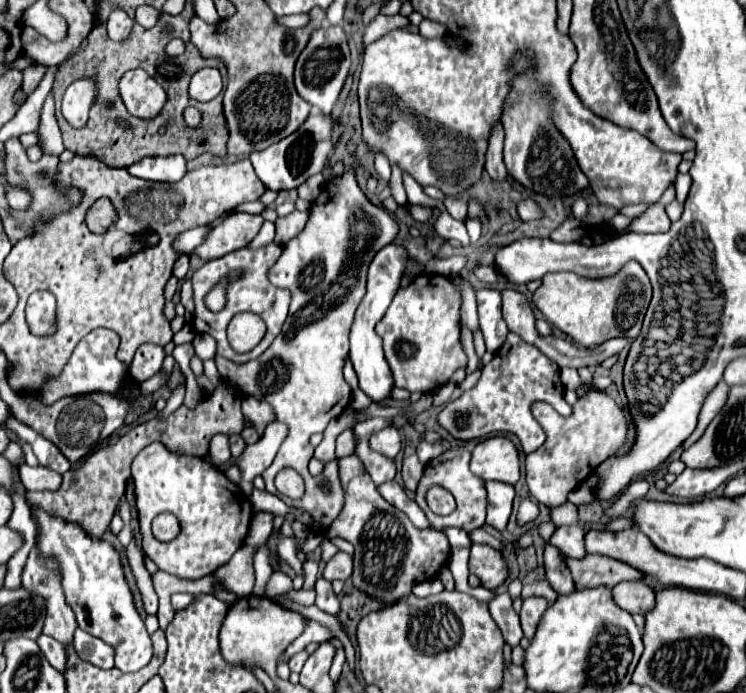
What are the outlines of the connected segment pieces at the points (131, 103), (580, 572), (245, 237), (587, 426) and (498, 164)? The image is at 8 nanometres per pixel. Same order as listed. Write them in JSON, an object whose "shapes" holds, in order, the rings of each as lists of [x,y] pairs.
{"shapes":[[[[127,70],[123,74],[121,96],[129,114],[143,120],[159,116],[167,102],[167,92],[145,70]]],[[[589,554],[583,560],[567,558],[569,570],[573,574],[577,590],[607,586],[613,588],[623,580],[641,580],[643,574],[625,562],[615,562],[615,558],[603,558],[599,554]]],[[[235,212],[229,218],[225,218],[211,234],[209,238],[195,248],[195,254],[201,256],[201,260],[215,260],[221,258],[223,254],[229,254],[233,250],[245,248],[261,230],[263,218],[257,214],[245,214],[245,212]]],[[[587,392],[585,396],[581,396],[577,400],[577,404],[573,406],[573,412],[571,412],[569,418],[563,418],[561,414],[557,414],[545,402],[535,402],[533,404],[533,416],[545,428],[547,440],[541,448],[527,454],[527,460],[525,460],[525,464],[527,464],[527,486],[529,486],[533,498],[539,504],[545,504],[545,506],[551,506],[551,508],[565,504],[569,492],[575,490],[607,456],[619,452],[619,448],[623,446],[625,436],[627,436],[627,422],[625,422],[623,410],[605,392]]],[[[495,122],[489,136],[489,146],[485,154],[485,170],[491,178],[505,178],[507,168],[503,162],[503,126],[501,122]]]]}

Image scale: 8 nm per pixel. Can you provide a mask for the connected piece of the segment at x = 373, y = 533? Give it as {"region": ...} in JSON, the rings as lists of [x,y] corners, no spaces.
{"region":[[[357,454],[339,460],[339,478],[345,492],[345,506],[325,536],[329,540],[331,536],[341,536],[355,546],[355,568],[351,576],[355,588],[385,604],[393,604],[395,600],[407,598],[417,582],[437,576],[449,560],[451,546],[447,536],[439,530],[417,530],[405,514],[385,502]]]}

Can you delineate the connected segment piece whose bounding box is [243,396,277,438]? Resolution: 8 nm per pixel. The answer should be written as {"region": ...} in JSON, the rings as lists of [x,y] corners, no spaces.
{"region":[[[243,396],[243,414],[251,422],[251,426],[255,426],[255,430],[258,432],[260,438],[263,435],[265,426],[269,422],[277,420],[275,412],[271,410],[269,404],[257,402],[257,398],[251,398],[251,396]]]}

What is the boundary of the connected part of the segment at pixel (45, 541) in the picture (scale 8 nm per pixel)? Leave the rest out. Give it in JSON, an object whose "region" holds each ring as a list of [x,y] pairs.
{"region":[[[31,508],[41,524],[39,536],[39,560],[45,562],[55,558],[63,572],[63,590],[67,604],[77,616],[81,630],[101,638],[115,650],[115,668],[121,672],[137,672],[151,660],[153,646],[145,630],[145,622],[137,614],[133,594],[127,586],[119,552],[97,538],[89,538],[81,526],[65,522],[63,518],[51,516],[39,508]]]}

